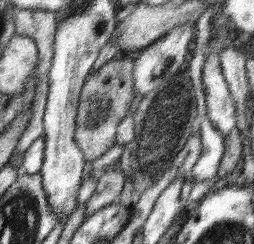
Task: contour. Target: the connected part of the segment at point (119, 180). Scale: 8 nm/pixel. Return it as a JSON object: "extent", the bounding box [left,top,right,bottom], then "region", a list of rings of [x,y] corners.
{"extent":[85,168,126,218],"region":[[[118,168],[116,171],[112,171],[112,169],[106,171],[97,181],[94,194],[85,203],[85,218],[116,202],[123,189],[124,181],[126,181],[126,175],[124,175],[122,168]]]}

